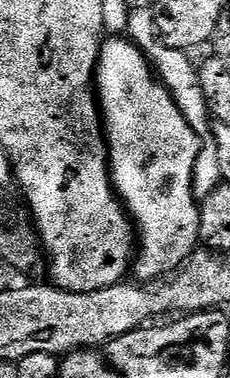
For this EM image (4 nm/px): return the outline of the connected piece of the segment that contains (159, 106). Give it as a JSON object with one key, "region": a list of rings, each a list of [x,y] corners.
{"region":[[[115,35],[104,40],[99,50],[97,104],[105,122],[113,188],[137,230],[138,249],[133,261],[133,273],[143,283],[166,278],[186,264],[201,241],[200,202],[193,191],[193,171],[199,154],[199,140],[193,127],[189,127],[185,121],[185,115],[172,99],[170,91],[157,80],[146,55],[122,36]]]}

